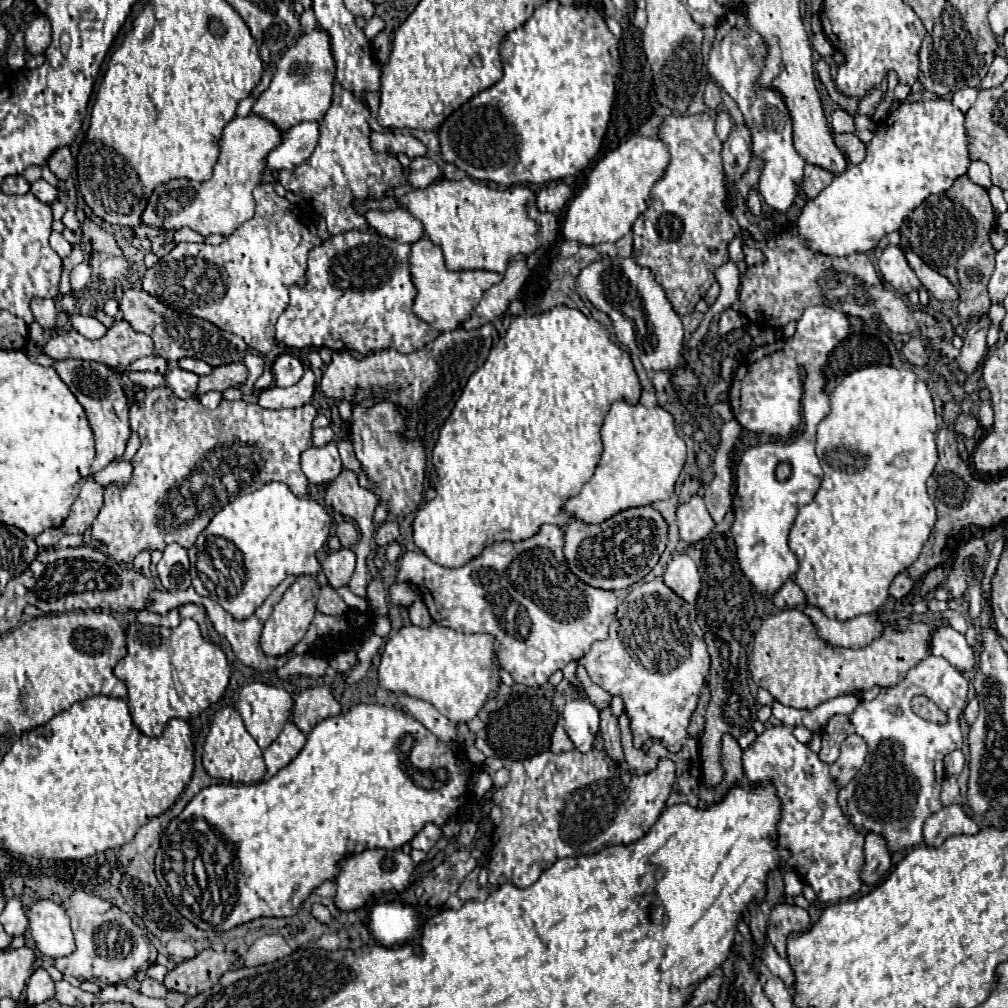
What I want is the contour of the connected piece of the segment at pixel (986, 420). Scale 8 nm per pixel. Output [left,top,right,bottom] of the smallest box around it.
[979,390,993,430]

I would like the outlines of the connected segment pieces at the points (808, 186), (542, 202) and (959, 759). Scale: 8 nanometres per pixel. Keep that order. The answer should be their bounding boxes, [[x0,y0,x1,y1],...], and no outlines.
[[803,164,833,198],[537,182,573,214],[945,750,965,776]]

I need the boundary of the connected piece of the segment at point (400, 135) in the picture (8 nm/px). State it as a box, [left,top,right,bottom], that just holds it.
[389,132,425,158]

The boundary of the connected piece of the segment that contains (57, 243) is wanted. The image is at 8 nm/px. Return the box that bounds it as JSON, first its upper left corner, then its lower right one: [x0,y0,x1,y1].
[49,232,71,258]

